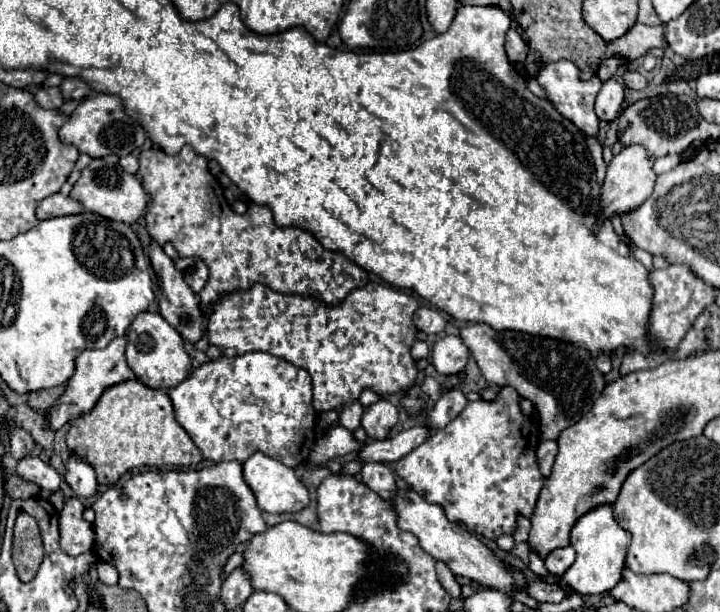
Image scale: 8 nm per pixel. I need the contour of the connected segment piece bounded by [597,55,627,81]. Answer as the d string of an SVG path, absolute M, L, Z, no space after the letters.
M613 55L613 57L605 59L605 61L601 63L599 71L597 71L599 79L601 79L601 81L607 81L607 79L611 79L611 77L617 73L617 69L623 65L623 63L627 63L627 59L625 59L625 57L621 57L621 55Z

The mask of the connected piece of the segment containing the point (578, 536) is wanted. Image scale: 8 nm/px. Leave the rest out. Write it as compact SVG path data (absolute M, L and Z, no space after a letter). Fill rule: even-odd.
M599 505L591 511L587 511L585 515L581 515L577 519L577 523L571 529L571 545L577 551L577 559L565 571L565 575L563 575L565 583L581 595L607 593L621 579L621 571L625 567L625 555L627 555L629 543L631 543L631 533L625 531L615 521L611 505Z

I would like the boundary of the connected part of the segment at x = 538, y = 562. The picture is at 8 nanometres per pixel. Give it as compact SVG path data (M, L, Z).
M531 551L531 553L529 553L529 567L531 567L531 571L533 571L533 573L541 575L545 581L557 581L557 577L555 577L555 575L549 575L549 573L547 573L543 559L541 559L541 557L539 557L539 553L535 553L535 551Z

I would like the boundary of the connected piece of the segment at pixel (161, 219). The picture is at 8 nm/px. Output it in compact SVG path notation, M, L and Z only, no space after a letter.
M189 145L183 147L183 151L175 157L163 153L161 149L149 149L141 151L139 155L139 177L145 187L145 191L151 195L151 201L145 211L147 231L151 239L165 245L167 241L173 243L179 257L199 257L205 261L211 273L211 283L205 285L205 289L199 293L201 309L207 315L209 307L223 295L223 293L235 293L235 291L247 291L255 283L263 283L271 287L273 291L285 293L285 295L303 295L313 297L329 307L337 307L349 291L367 285L369 273L343 257L341 253L325 249L309 231L303 231L299 227L277 227L273 221L273 213L269 207L261 207L251 203L245 215L237 215L231 211L223 199L223 189L219 181L209 173L207 159L197 155Z

